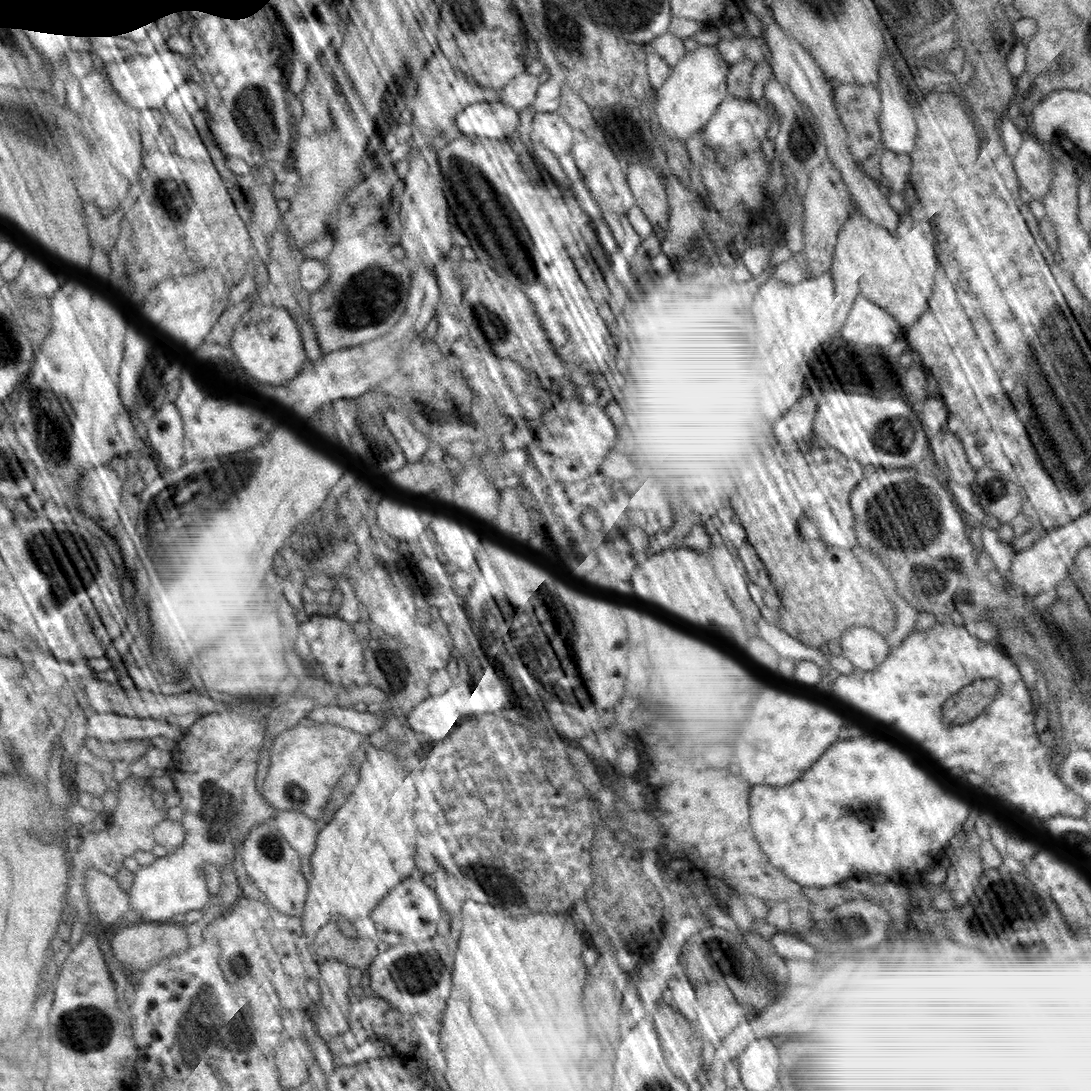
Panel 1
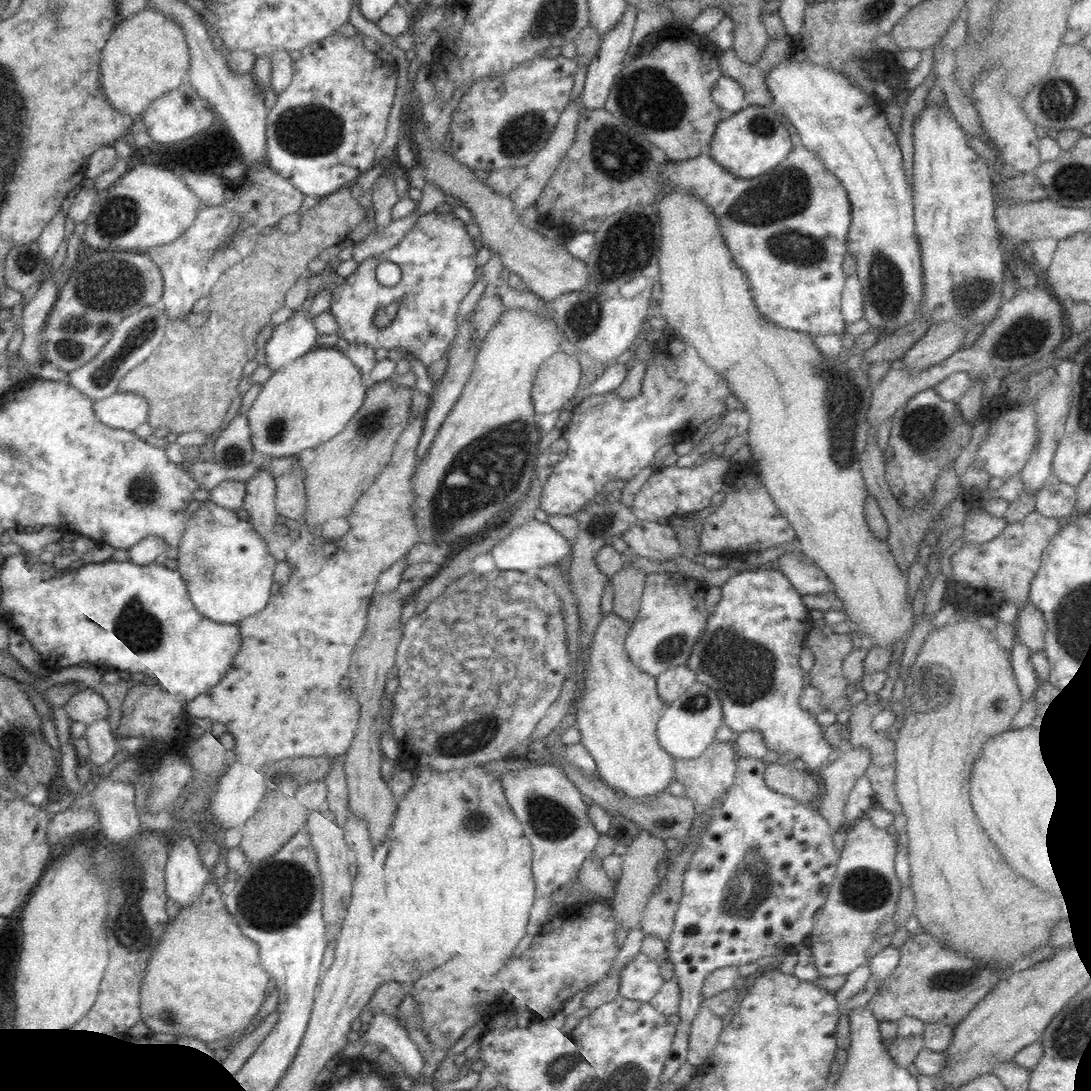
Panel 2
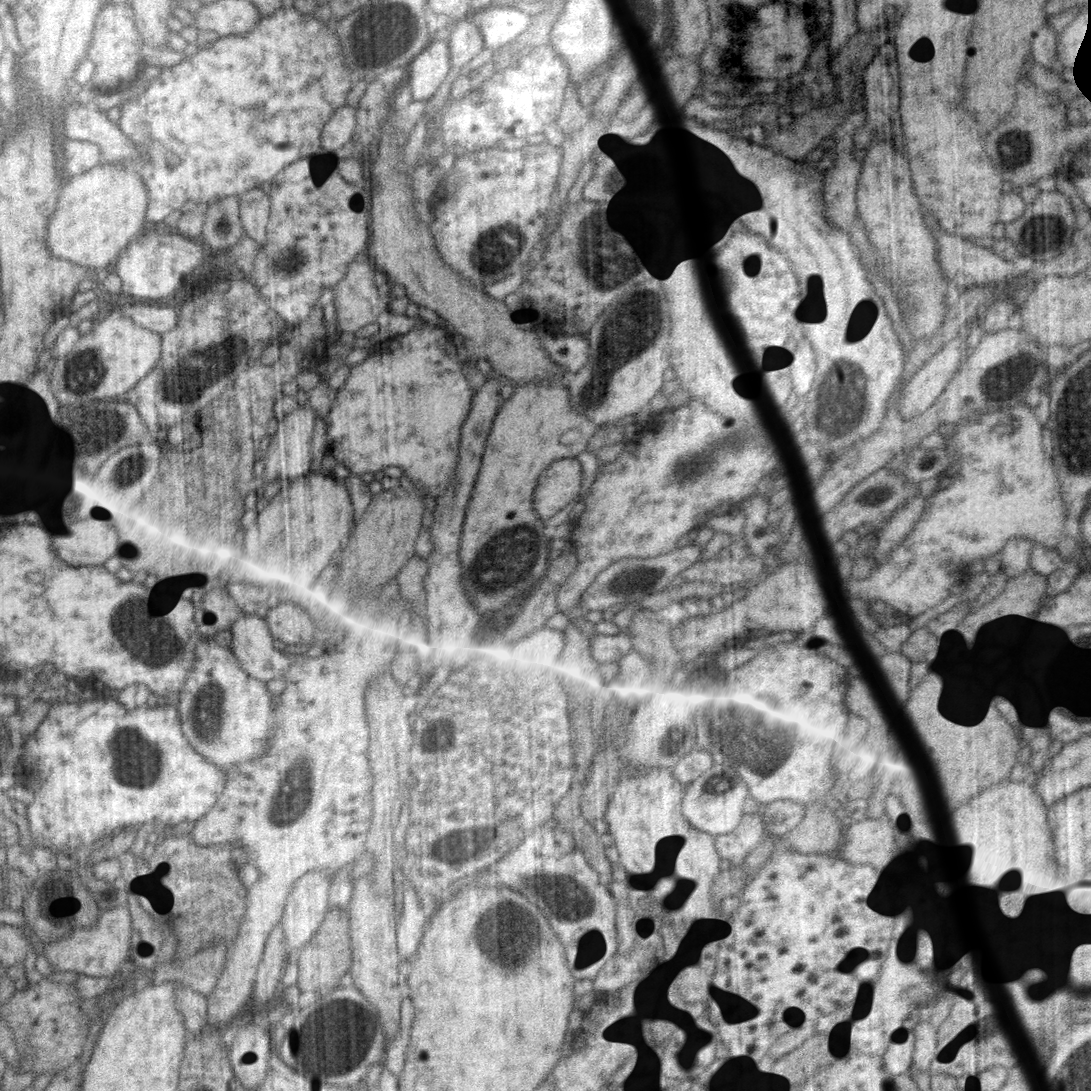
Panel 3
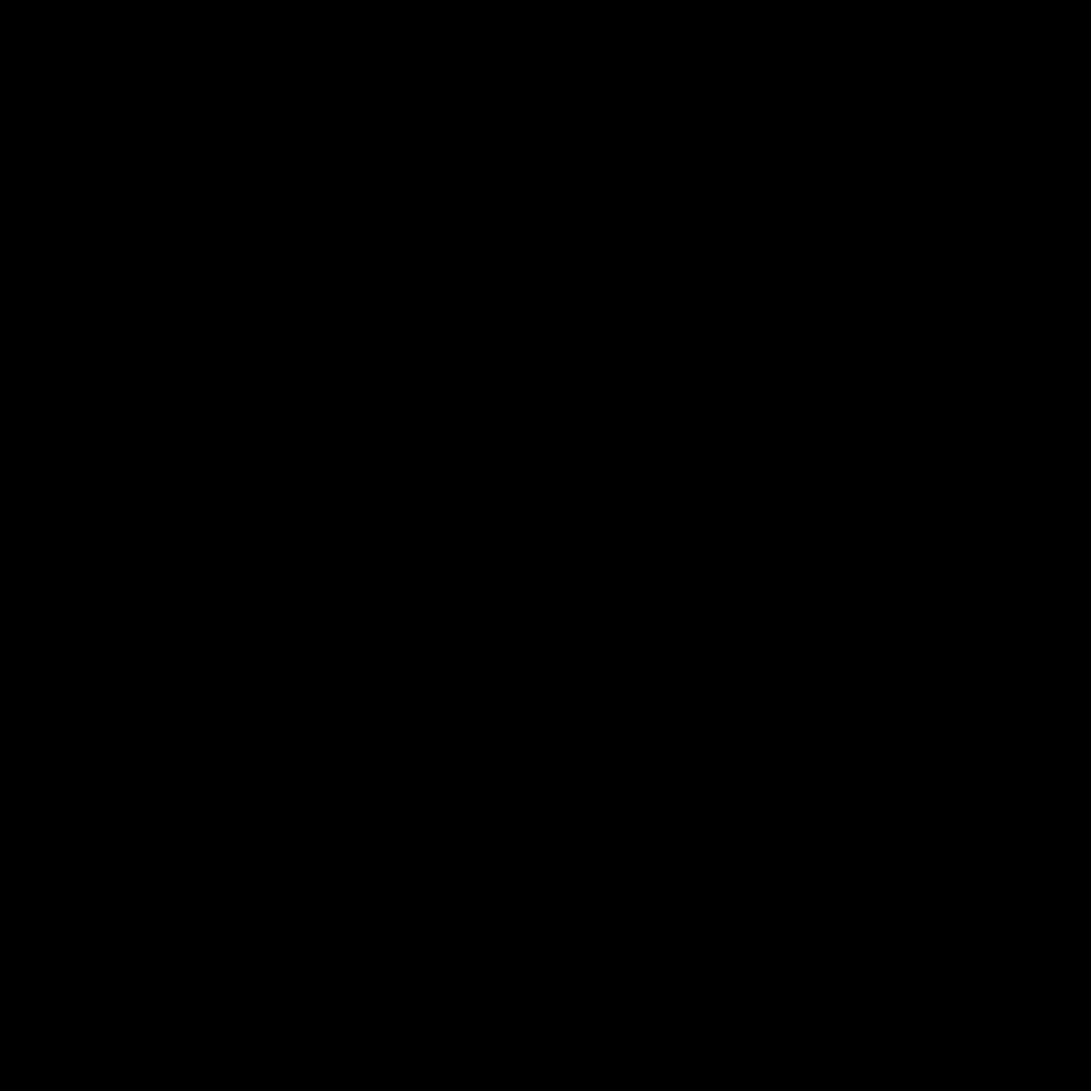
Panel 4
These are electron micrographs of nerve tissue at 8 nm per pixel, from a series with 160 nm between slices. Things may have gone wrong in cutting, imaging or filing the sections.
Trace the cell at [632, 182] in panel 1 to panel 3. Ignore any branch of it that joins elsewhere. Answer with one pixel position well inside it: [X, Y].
[339, 130]

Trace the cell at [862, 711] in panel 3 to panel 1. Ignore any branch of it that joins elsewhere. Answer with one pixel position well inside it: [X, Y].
[132, 828]

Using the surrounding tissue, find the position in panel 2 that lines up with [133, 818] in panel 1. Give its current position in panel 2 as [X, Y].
[842, 677]

